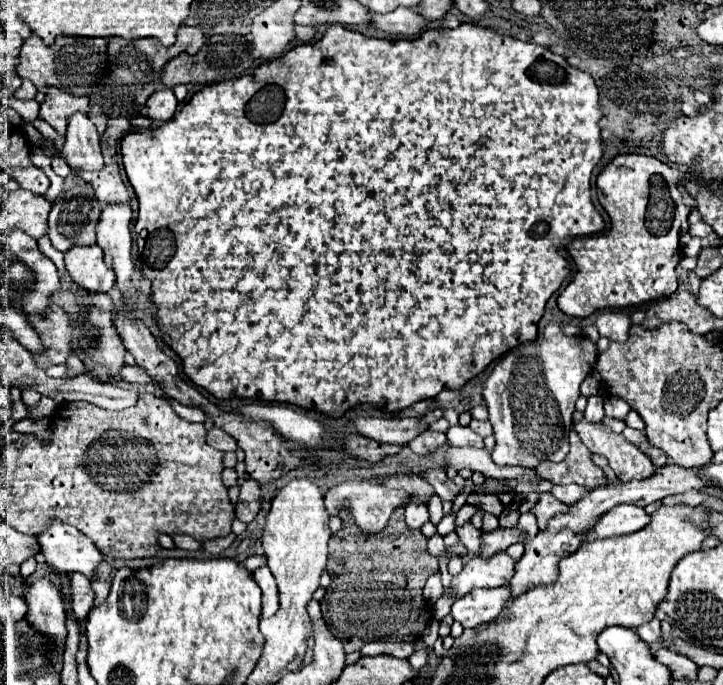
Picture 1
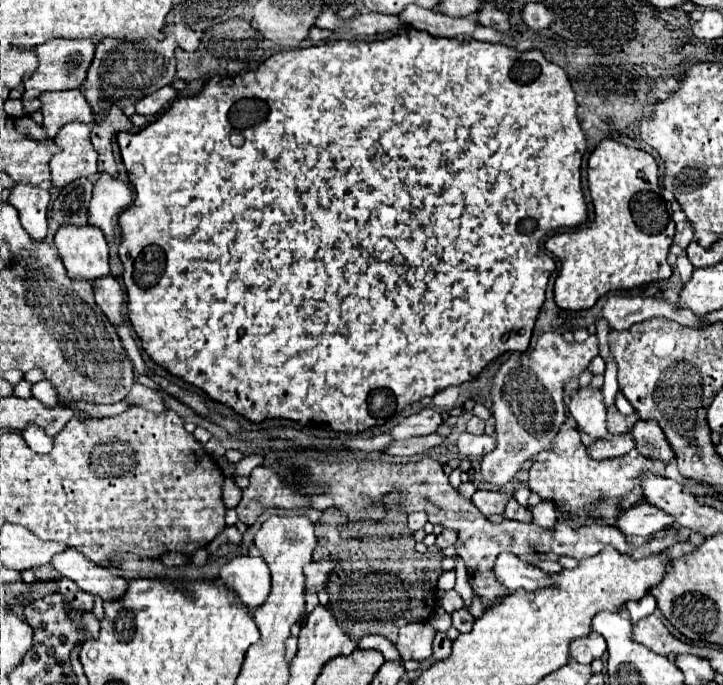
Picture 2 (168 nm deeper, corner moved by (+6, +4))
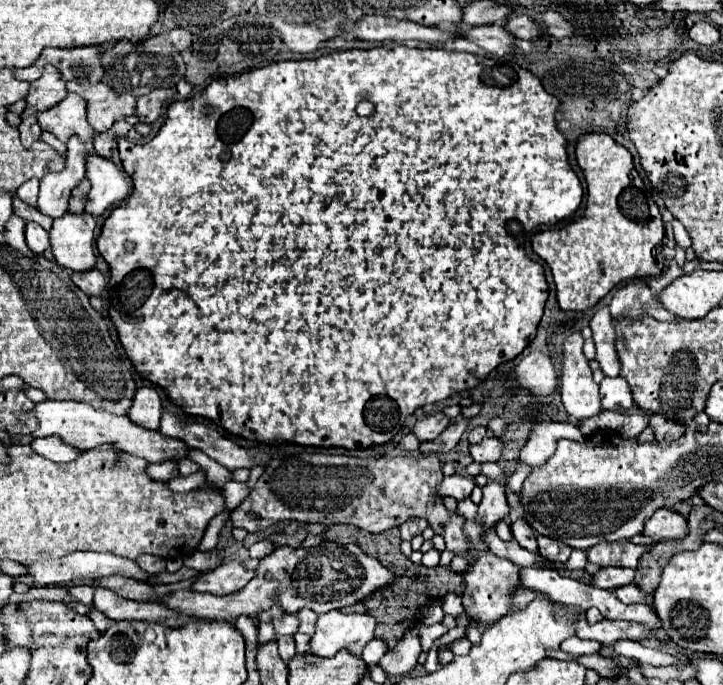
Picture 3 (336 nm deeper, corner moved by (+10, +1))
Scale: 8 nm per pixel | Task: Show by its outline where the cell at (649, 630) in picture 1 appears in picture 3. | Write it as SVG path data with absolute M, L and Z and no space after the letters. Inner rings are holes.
M628 583L628 585L622 585L622 587L618 587L618 589L614 589L612 591L622 603L648 603L648 599L640 593L640 589L638 587L634 587L634 583Z

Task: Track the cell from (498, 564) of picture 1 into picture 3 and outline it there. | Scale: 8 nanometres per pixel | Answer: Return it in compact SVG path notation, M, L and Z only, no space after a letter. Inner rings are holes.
M526 567L526 569L520 569L520 581L524 587L528 589L534 589L534 591L540 591L544 595L548 595L552 601L556 603L562 603L562 605L574 605L582 611L588 611L590 607L596 607L606 619L622 619L622 621L636 621L636 623L642 623L646 625L648 629L660 629L660 619L658 615L652 611L650 605L646 603L634 603L634 605L624 605L622 601L618 601L614 597L612 591L606 591L606 589L600 589L600 587L594 587L594 585L586 585L586 583L580 583L576 579L570 579L570 577L562 577L558 571L552 571L552 569L534 569L534 567Z

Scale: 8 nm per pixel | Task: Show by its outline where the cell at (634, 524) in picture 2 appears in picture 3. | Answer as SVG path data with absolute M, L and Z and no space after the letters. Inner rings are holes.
M660 509L646 521L644 535L652 537L654 541L682 539L688 535L688 521L684 515L680 515L676 511Z

